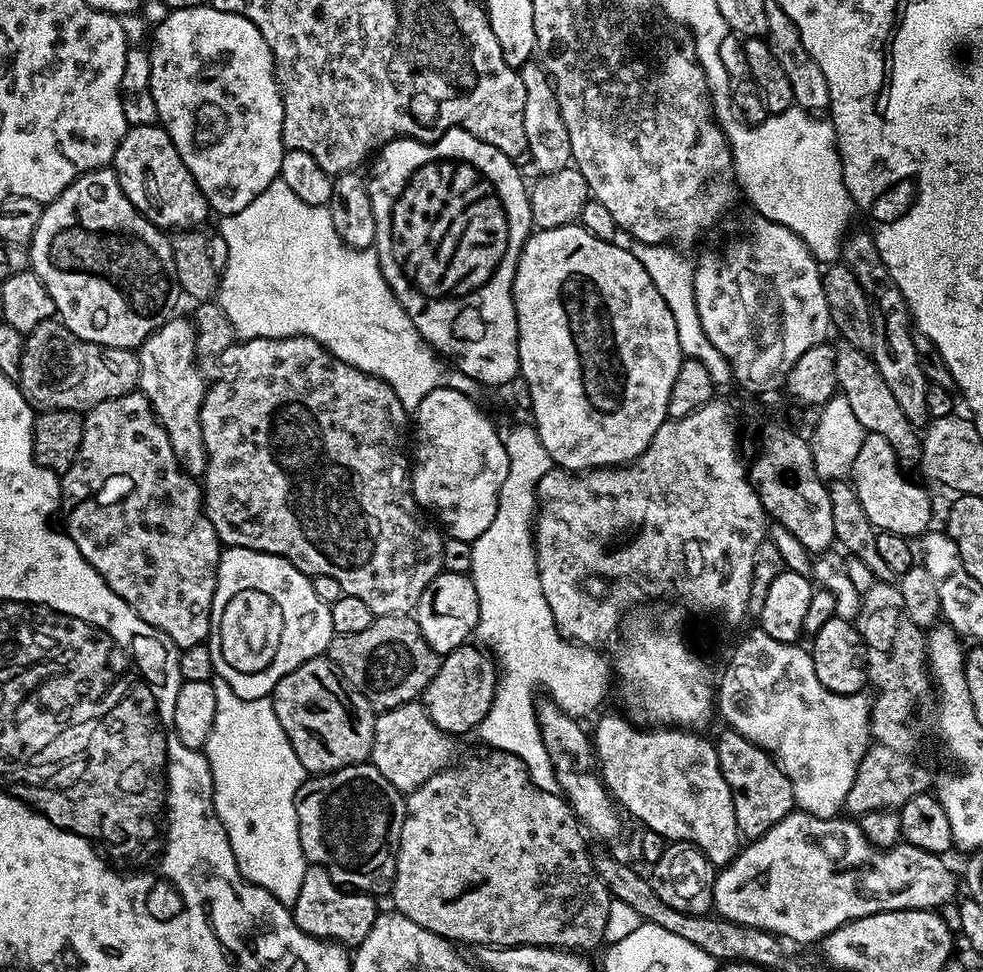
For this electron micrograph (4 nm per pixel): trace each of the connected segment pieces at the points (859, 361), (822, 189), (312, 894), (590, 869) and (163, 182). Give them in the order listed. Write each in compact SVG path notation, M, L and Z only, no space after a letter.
M843 342L837 343L835 349L836 386L839 395L844 396L846 402L850 402L850 410L854 410L854 418L862 422L865 433L882 434L882 438L890 442L901 465L919 465L921 433L908 421L906 414L902 414L902 406L898 406L890 386L886 386L882 374L878 374L878 366L871 355Z
M794 106L777 116L765 115L763 120L751 127L752 148L732 148L732 171L743 199L745 196L759 215L801 236L817 264L831 266L837 263L841 259L842 241L849 231L848 223L854 213L854 201L844 185L844 167L836 148L836 131L832 128L831 119Z
M305 867L302 878L302 890L298 890L298 898L290 905L294 922L307 936L331 938L344 946L361 944L370 934L370 926L374 926L378 915L378 907L371 895L355 890L345 890L332 879L325 868Z
M484 746L481 749L481 752L466 757L461 764L456 762L443 768L438 774L434 774L429 780L422 782L422 786L407 793L400 842L396 845L396 877L392 879L390 885L391 907L395 911L401 912L406 918L410 918L410 922L418 922L418 926L422 926L446 940L453 942L461 940L464 944L472 944L471 946L490 948L546 946L547 948L567 948L587 953L588 948L596 948L599 944L603 945L605 943L606 918L609 917L610 904L614 897L592 864L593 853L588 852L588 844L584 841L585 833L582 831L582 825L577 820L572 807L568 805L567 799L560 792L539 788L530 778L522 758L497 748Z
M159 123L129 127L122 142L118 142L111 167L126 198L130 198L132 205L161 230L196 230L210 216L207 198L179 157L170 134Z

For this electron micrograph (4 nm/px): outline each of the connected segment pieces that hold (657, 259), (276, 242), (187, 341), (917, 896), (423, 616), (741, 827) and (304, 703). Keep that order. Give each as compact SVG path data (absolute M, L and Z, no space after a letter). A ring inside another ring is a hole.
M635 241L630 250L638 262L642 262L646 272L649 274L654 286L661 294L666 306L669 306L670 312L674 317L674 324L677 327L678 344L681 355L687 359L699 361L708 370L711 380L717 386L733 381L732 367L726 362L724 355L715 349L714 344L706 338L705 331L702 330L701 319L698 317L697 303L694 300L694 282L693 274L695 267L692 262L684 258L685 256L679 249L673 245L648 244Z
M277 178L248 206L219 222L225 256L218 285L218 303L240 340L277 340L287 336L310 338L342 362L385 380L390 390L398 394L398 402L409 410L420 405L430 390L445 383L441 357L424 341L406 310L396 303L375 251L347 248L334 230L334 218L327 207L302 202L286 182Z
M170 318L161 328L156 329L138 349L138 374L140 375L139 391L143 392L154 414L160 419L160 425L166 430L170 438L170 446L174 446L176 461L181 468L193 478L203 477L204 468L208 465L208 455L202 442L202 426L200 425L200 411L204 401L206 383L200 373L196 354L196 325L191 319L176 320Z
M898 843L892 848L875 848L874 849L874 908L877 908L879 912L905 912L906 910L918 910L919 908L927 908L929 910L940 910L943 909L943 904L948 904L952 899L955 901L956 896L956 880L958 884L958 876L952 873L952 868L947 864L945 857L943 855L927 852L922 850L918 846L913 844Z
M441 570L430 582L430 586L426 586L422 598L416 603L414 619L422 630L422 638L426 638L426 642L437 654L447 654L469 643L475 633L476 623L480 621L478 590L471 575Z
M724 730L720 740L715 741L715 746L722 778L726 778L726 786L730 786L730 794L734 798L734 818L741 837L756 840L766 834L766 830L778 826L778 822L794 810L796 799L790 778L786 778L772 753L762 750L742 734Z
M327 655L310 658L302 662L298 670L290 670L290 674L274 686L270 699L305 773L333 772L351 764L365 763L371 757L377 713Z

